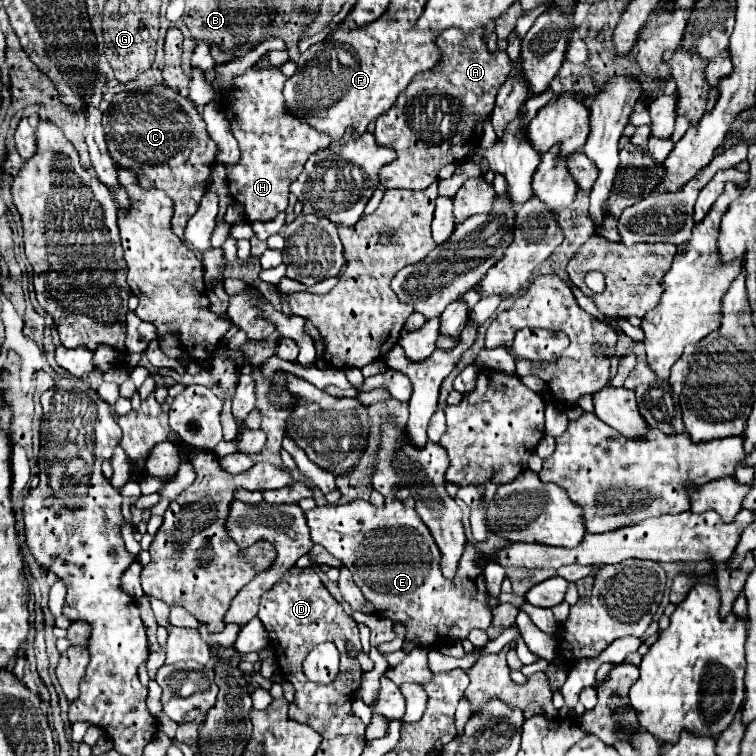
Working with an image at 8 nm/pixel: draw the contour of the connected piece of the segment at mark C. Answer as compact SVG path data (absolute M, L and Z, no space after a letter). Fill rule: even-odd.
M157 84L137 92L119 92L111 100L109 108L103 112L103 128L105 128L105 140L109 146L109 156L113 158L113 162L121 164L121 168L129 168L131 172L135 172L141 188L163 190L173 200L175 214L171 220L171 228L183 240L185 226L199 208L199 202L207 190L207 178L211 174L211 166L219 152L193 100L183 98L179 92L171 90L165 84Z

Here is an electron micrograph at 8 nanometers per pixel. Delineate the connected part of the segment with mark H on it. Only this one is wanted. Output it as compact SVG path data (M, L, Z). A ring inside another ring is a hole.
M277 68L247 70L225 92L231 132L241 148L241 160L227 170L227 182L231 196L245 206L245 218L249 222L273 220L283 212L287 208L289 186L301 174L307 158L313 152L325 150L331 142L329 136L319 134L307 124L301 126L297 118L285 114L281 94L285 80Z

